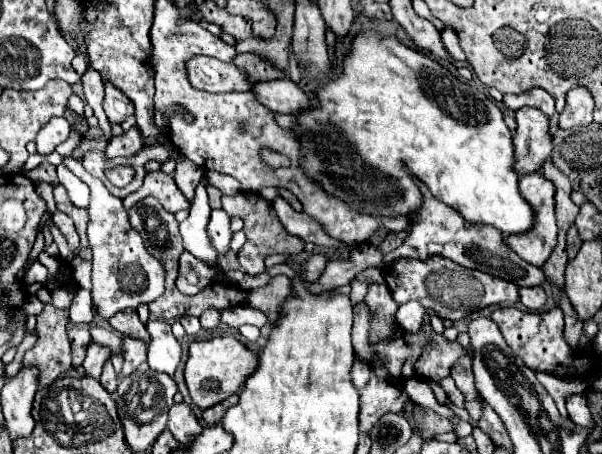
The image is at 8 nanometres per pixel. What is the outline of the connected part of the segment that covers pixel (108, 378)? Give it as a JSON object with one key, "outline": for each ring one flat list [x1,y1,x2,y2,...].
{"outline":[[107,360,105,366,103,366,103,374,101,374,99,382,101,382,101,384,107,388,107,392,111,392,111,394,117,390,119,380,117,380,117,374,115,374,115,370,113,370,113,366,111,366,109,360]]}

